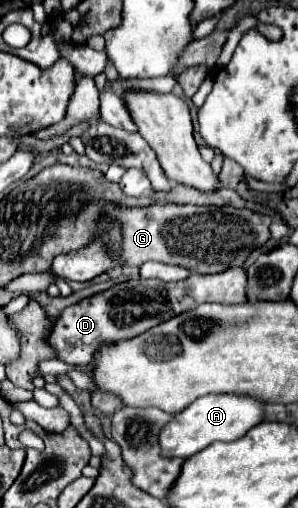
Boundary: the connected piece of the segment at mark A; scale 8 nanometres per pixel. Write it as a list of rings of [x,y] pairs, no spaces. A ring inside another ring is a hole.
[[[236,394],[202,396],[182,412],[174,414],[166,426],[162,426],[160,440],[158,440],[160,454],[166,458],[190,458],[192,454],[204,450],[216,440],[222,442],[238,440],[252,426],[256,426],[260,418],[262,418],[262,406],[258,400],[250,396],[236,396]]]

